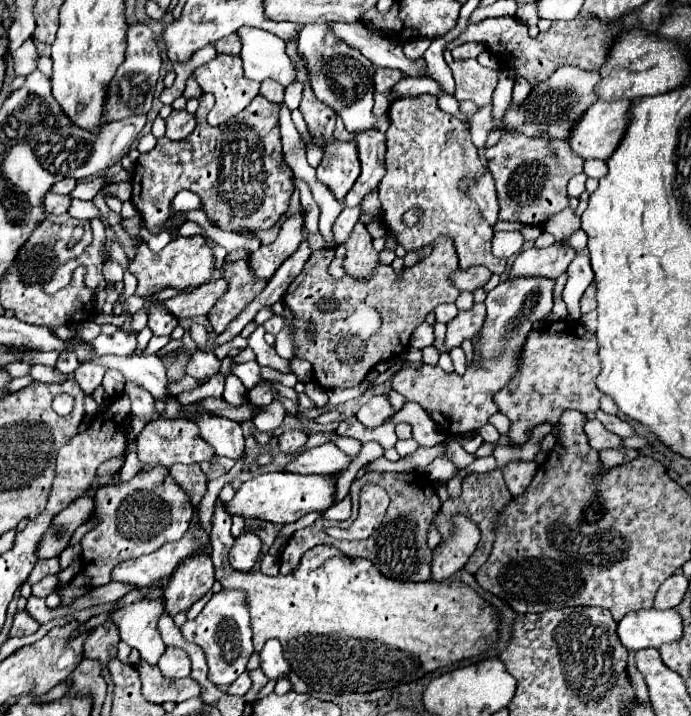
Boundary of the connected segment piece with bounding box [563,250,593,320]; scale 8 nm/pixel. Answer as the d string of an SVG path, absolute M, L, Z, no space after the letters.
M583 250L575 256L575 260L569 264L567 274L569 274L569 278L567 278L567 284L563 288L563 302L567 304L569 318L579 320L581 318L579 300L581 300L583 292L587 290L587 286L593 282L593 270L591 270L587 250Z

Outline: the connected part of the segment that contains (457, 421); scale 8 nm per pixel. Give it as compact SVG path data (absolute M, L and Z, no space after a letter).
M521 276L515 280L505 280L493 290L487 292L487 318L481 330L481 336L475 340L475 352L483 354L483 366L469 366L463 376L447 374L439 366L423 364L419 370L403 368L399 370L393 380L391 388L403 394L409 400L419 402L425 412L435 420L435 424L447 436L459 436L465 432L479 430L487 424L487 418L497 412L495 402L491 396L511 380L515 374L515 360L519 358L519 348L531 332L533 322L545 318L553 308L553 286L555 280L539 278L539 276Z

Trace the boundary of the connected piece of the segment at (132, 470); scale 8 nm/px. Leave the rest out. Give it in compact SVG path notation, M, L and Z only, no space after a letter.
M131 442L131 446L129 446L129 454L127 454L127 460L125 460L125 464L123 464L121 472L119 472L119 482L123 484L123 482L131 480L137 472L139 472L139 460L137 460L137 456L135 456L135 442Z

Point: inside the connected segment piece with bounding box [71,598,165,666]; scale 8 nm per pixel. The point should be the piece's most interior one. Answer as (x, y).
(137, 623)

